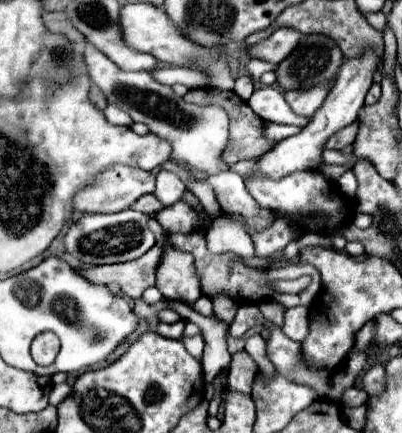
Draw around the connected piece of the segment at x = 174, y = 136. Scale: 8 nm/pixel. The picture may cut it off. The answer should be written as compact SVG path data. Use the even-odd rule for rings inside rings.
M93 45L85 49L85 63L89 79L101 89L107 103L127 111L133 121L145 123L151 133L167 139L173 147L173 159L187 161L189 165L207 171L209 175L225 171L229 165L221 161L221 151L227 145L229 119L221 107L215 105L187 105L169 85L153 79L153 71L123 71L109 61Z

